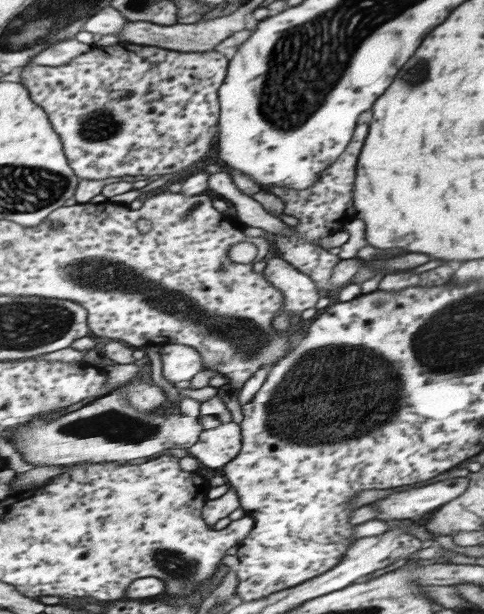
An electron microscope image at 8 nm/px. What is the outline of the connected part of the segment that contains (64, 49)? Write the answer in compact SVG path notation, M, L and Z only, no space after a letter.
M75 38L61 40L55 44L50 43L50 45L49 49L42 49L41 53L38 53L31 63L48 66L67 65L75 57L83 55L93 48L93 45L81 43Z

